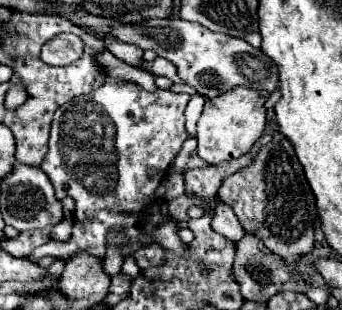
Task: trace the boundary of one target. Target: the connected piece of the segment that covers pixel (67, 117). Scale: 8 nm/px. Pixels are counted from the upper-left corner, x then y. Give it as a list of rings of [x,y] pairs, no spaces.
[[[107,78],[105,86],[73,98],[55,112],[49,152],[41,170],[49,176],[55,196],[73,198],[77,206],[75,214],[85,216],[75,218],[69,242],[39,246],[31,262],[47,254],[67,260],[81,250],[103,260],[111,232],[123,236],[123,258],[133,256],[137,248],[153,242],[159,242],[163,250],[185,256],[187,244],[181,240],[175,220],[163,220],[151,234],[147,234],[139,222],[143,220],[143,210],[159,200],[155,190],[179,154],[181,144],[189,138],[185,130],[185,108],[189,98],[189,94],[159,88],[147,92],[135,82]]]

